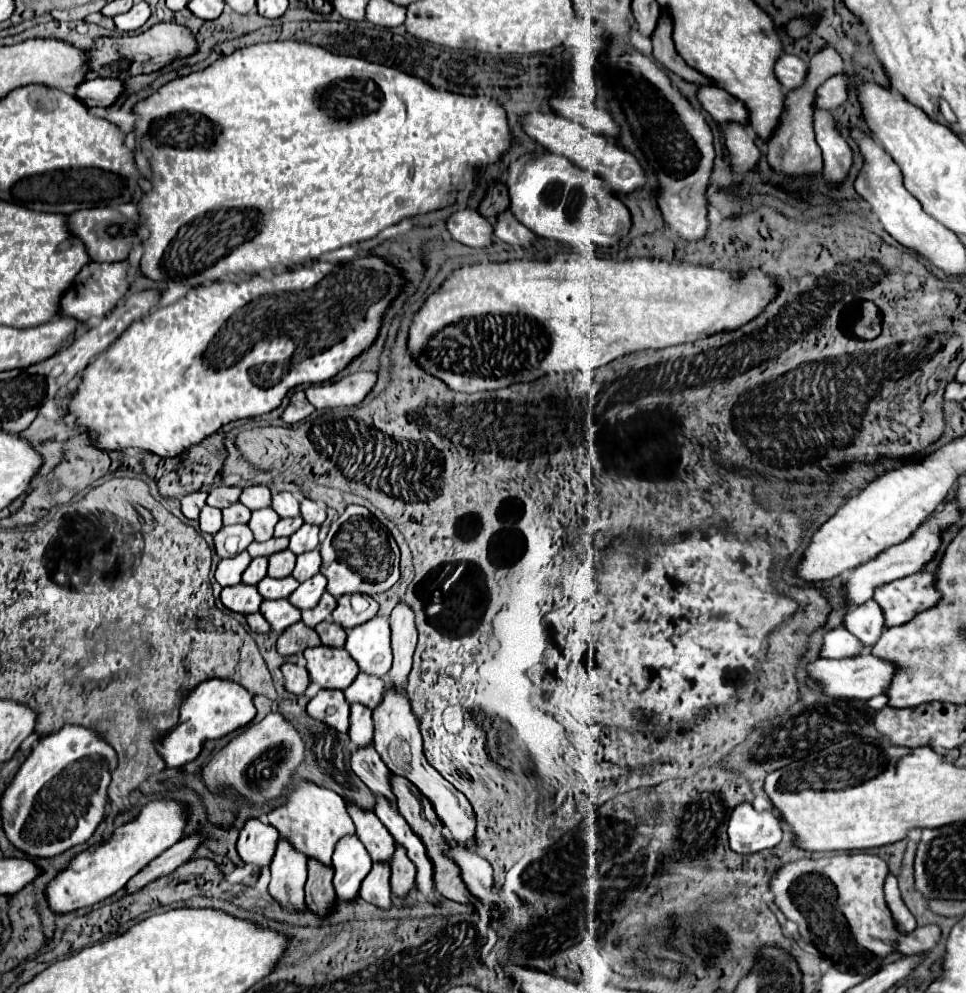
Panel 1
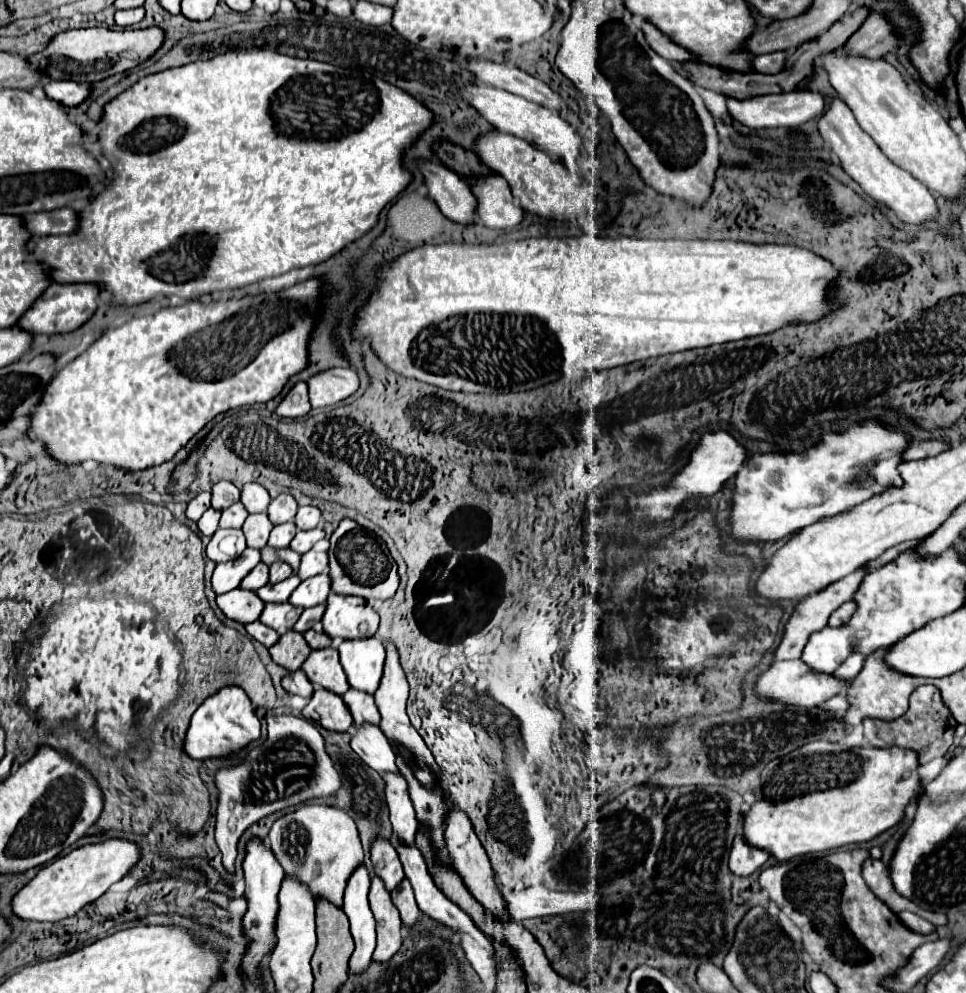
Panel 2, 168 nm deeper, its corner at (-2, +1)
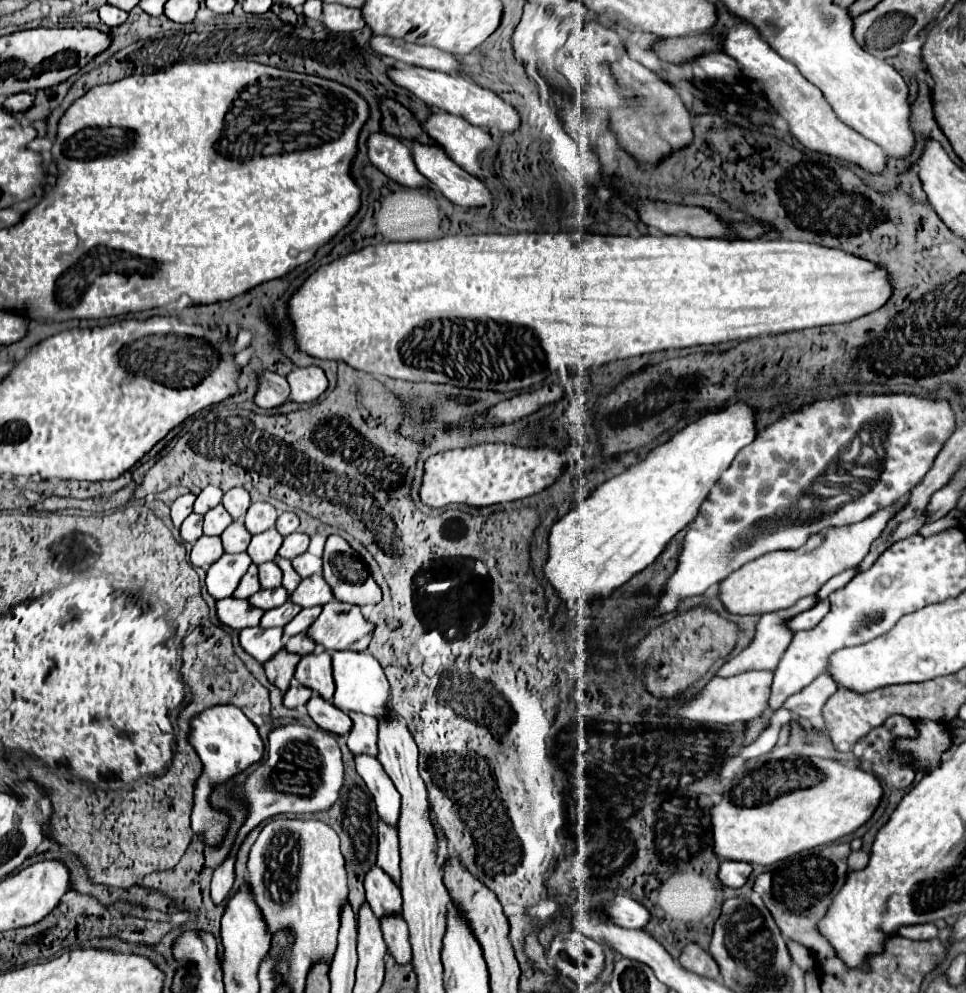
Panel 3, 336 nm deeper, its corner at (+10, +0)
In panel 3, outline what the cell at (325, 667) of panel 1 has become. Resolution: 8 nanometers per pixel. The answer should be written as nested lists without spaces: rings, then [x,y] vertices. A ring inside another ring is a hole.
[[[327,651],[303,655],[295,667],[295,679],[311,691],[317,691],[323,699],[331,699],[335,691],[335,683],[331,681],[331,655]]]

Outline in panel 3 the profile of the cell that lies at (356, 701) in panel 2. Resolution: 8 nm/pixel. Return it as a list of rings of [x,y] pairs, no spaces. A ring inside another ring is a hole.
[[[349,711],[349,717],[353,721],[353,727],[345,735],[345,739],[351,753],[377,755],[377,719],[363,713],[353,713],[353,711]]]

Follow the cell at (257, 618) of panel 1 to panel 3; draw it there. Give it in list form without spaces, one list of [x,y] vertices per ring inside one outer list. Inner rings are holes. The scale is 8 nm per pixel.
[[[247,627],[239,631],[239,643],[241,647],[253,655],[257,661],[267,661],[273,657],[281,647],[281,629],[263,629],[263,627]]]

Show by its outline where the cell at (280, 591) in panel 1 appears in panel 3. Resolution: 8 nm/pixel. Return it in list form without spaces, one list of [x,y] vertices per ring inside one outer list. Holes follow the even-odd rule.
[[[277,587],[277,589],[259,589],[255,595],[249,597],[249,603],[255,605],[257,609],[267,611],[267,609],[273,609],[273,607],[283,605],[287,599],[289,599],[287,589]]]

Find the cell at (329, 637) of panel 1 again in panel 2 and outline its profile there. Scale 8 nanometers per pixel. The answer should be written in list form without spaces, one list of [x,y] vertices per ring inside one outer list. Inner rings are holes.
[[[307,630],[307,632],[303,634],[303,638],[307,640],[307,644],[309,644],[313,650],[317,650],[317,648],[327,648],[327,646],[331,644],[331,638],[325,636],[325,632],[317,632],[317,630]]]

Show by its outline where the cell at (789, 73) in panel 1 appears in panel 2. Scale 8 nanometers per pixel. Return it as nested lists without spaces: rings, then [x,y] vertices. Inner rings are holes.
[[[771,52],[771,54],[761,54],[751,58],[751,68],[761,74],[779,74],[781,66],[785,64],[787,52]]]

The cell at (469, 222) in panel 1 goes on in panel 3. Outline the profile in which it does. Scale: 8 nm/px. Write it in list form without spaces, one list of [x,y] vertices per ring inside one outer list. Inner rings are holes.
[[[375,133],[367,141],[367,149],[369,149],[371,163],[379,167],[393,181],[411,189],[431,187],[429,179],[419,173],[415,159],[411,155],[411,149],[403,141],[387,133]]]

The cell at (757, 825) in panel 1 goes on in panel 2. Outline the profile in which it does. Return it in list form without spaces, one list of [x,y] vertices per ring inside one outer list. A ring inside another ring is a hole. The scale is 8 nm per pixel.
[[[735,836],[731,858],[729,858],[729,870],[735,876],[751,876],[755,870],[759,870],[767,862],[769,854],[759,848],[751,848],[745,844],[743,836]]]

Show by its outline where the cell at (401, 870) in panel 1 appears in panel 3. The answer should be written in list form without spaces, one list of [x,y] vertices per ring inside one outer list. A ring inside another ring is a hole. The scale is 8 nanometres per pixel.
[[[387,915],[381,919],[381,929],[385,943],[395,957],[397,963],[409,963],[411,961],[411,943],[409,943],[409,927],[407,921],[401,915]]]

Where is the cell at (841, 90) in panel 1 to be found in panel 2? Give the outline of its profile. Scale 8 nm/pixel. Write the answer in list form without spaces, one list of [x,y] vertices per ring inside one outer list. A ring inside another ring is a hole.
[[[793,90],[785,94],[769,94],[769,96],[755,96],[747,100],[735,100],[727,98],[727,110],[729,114],[739,120],[741,124],[759,130],[759,128],[777,128],[777,126],[801,126],[811,118],[819,118],[825,110],[825,100],[817,92],[805,92],[805,90]]]

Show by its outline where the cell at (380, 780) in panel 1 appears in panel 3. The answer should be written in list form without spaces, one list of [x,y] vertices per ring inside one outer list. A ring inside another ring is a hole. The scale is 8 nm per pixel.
[[[379,821],[379,851],[377,851],[377,865],[387,871],[395,883],[399,883],[401,869],[399,869],[399,837],[397,827]]]

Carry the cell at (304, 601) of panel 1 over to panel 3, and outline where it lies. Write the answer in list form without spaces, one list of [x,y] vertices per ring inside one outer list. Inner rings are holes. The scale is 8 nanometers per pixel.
[[[311,575],[297,585],[297,589],[291,593],[289,599],[291,603],[301,607],[315,607],[329,603],[333,599],[333,593],[321,575]]]

